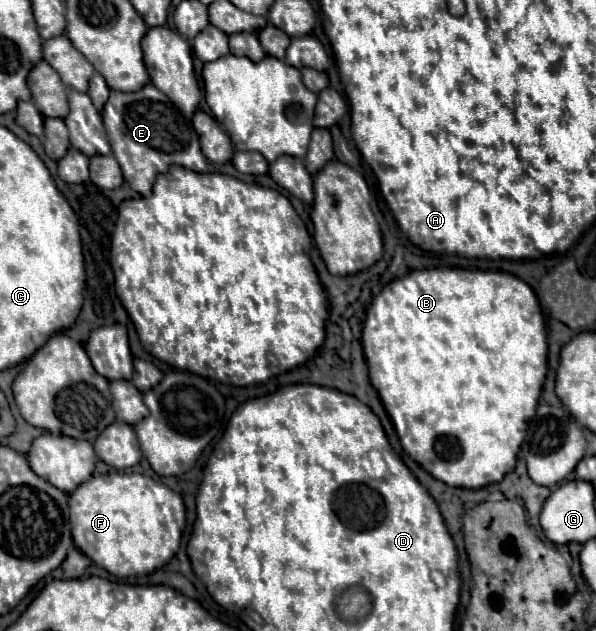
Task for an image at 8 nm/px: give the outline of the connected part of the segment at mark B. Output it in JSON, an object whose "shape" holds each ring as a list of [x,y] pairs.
{"shape":[[[456,267],[416,269],[416,271],[410,271],[402,279],[394,279],[392,283],[388,283],[380,291],[380,295],[372,301],[370,309],[366,311],[366,321],[362,329],[362,349],[364,349],[364,357],[370,371],[370,381],[374,389],[378,391],[390,419],[394,421],[394,427],[398,431],[404,451],[414,461],[418,461],[432,477],[444,481],[446,485],[450,483],[450,487],[478,489],[478,487],[486,487],[490,483],[502,481],[502,477],[514,469],[518,449],[524,441],[528,421],[536,413],[542,383],[548,370],[547,325],[545,323],[540,303],[532,287],[524,283],[520,277],[512,273],[500,273],[500,271],[470,271],[470,269],[456,269]]]}

